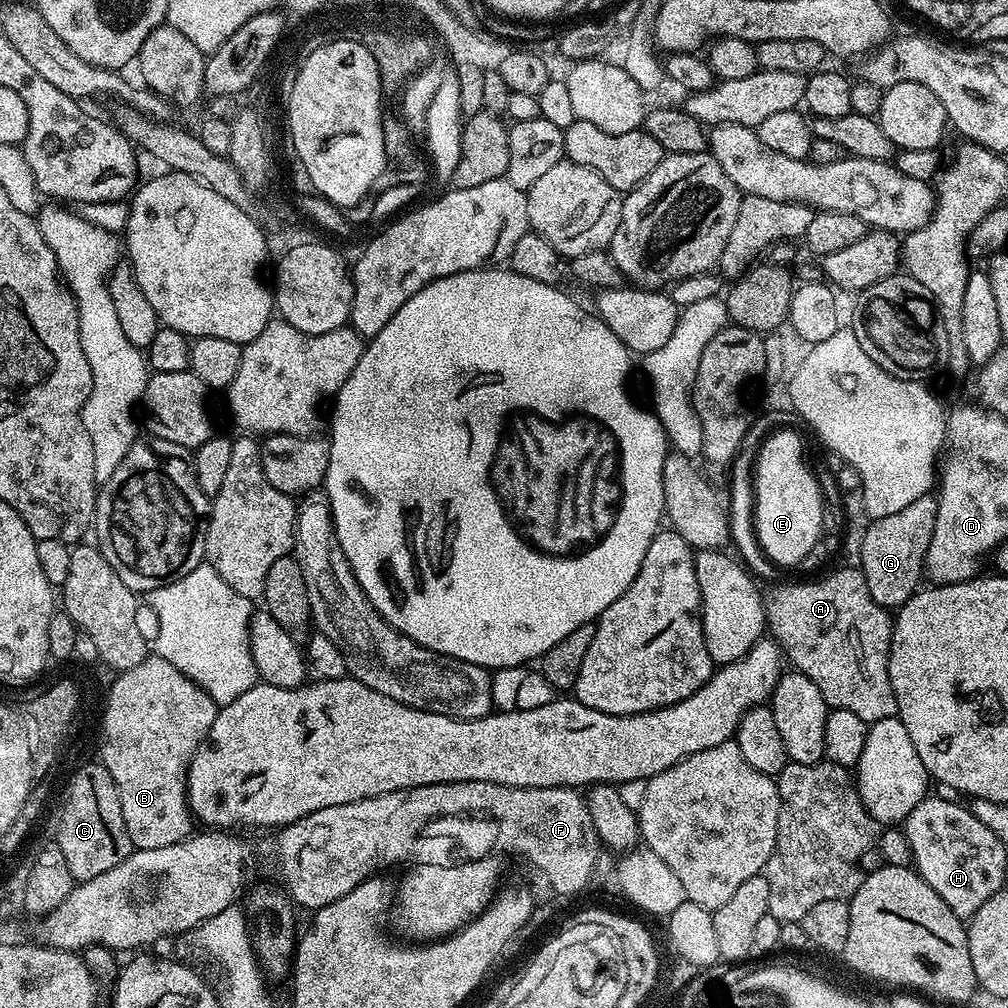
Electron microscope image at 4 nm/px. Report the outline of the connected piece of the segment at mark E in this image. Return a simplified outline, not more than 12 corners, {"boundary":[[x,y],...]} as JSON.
{"boundary":[[796,432],[754,465],[754,527],[775,565],[823,533],[820,484]]}

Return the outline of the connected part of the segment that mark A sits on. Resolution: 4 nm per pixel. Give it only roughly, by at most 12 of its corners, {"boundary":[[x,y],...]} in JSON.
{"boundary":[[859,567],[767,593],[787,663],[829,709],[896,715],[893,617]]}

